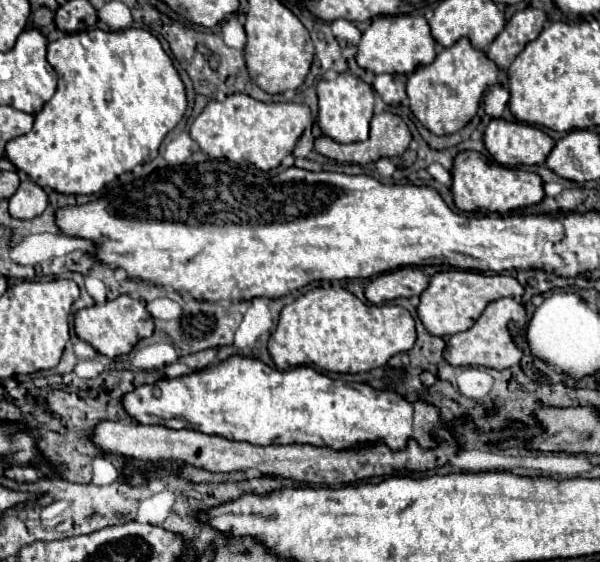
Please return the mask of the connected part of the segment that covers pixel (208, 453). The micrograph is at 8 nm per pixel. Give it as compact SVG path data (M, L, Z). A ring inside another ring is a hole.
M100 422L94 428L92 434L92 442L96 446L100 446L106 452L114 452L114 454L122 454L122 456L130 456L130 458L138 458L138 460L176 460L176 462L188 462L194 464L198 468L206 468L210 472L234 472L234 470L248 470L254 468L262 474L272 474L272 476L280 476L280 478L292 478L296 482L304 482L304 484L324 484L324 486L346 486L346 484L354 484L358 480L370 478L370 476L384 476L384 474L392 474L398 470L430 470L436 466L442 466L450 454L454 454L458 450L456 444L450 442L440 442L436 448L420 448L416 440L408 442L406 450L400 452L392 452L390 448L386 448L384 444L372 444L360 450L342 450L336 452L332 448L316 448L316 446L308 446L308 444L288 444L288 446L254 446L248 442L234 442L234 440L226 440L222 436L210 436L210 434L202 434L196 430L172 430L172 428L164 428L164 426L144 426L144 424L136 424L136 422Z

